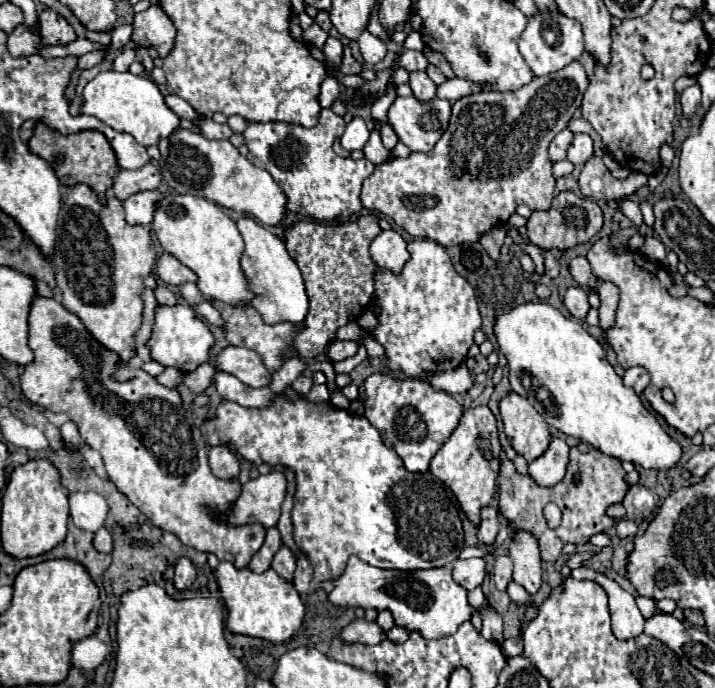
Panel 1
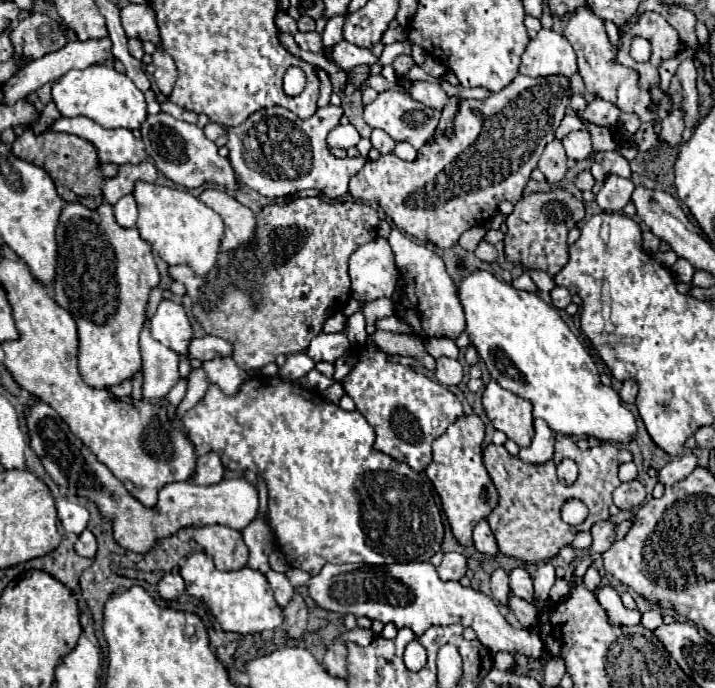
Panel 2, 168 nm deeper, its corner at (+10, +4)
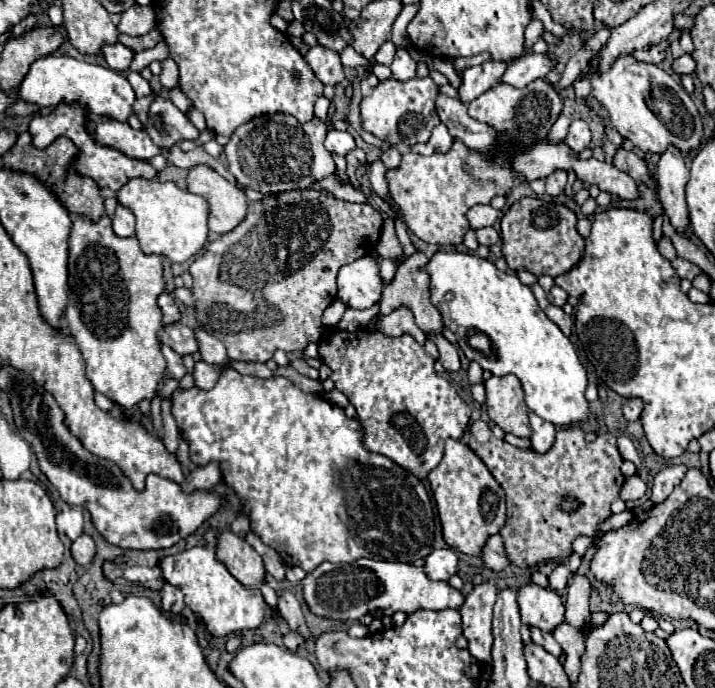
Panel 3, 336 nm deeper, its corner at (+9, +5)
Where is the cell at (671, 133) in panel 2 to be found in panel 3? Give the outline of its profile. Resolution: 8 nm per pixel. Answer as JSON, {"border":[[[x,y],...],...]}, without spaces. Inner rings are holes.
{"border":[[[673,145],[661,155],[657,165],[657,183],[659,183],[659,197],[663,203],[665,213],[669,215],[673,227],[687,235],[689,211],[685,203],[685,185],[689,181],[689,169],[679,149]]]}

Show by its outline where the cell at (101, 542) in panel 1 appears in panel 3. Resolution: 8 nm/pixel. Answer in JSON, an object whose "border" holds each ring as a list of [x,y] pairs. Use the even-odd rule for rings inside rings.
{"border":[[[83,533],[79,539],[73,541],[71,555],[73,555],[73,559],[79,565],[89,565],[93,561],[93,557],[95,557],[95,543],[93,543],[93,539],[87,533]]]}

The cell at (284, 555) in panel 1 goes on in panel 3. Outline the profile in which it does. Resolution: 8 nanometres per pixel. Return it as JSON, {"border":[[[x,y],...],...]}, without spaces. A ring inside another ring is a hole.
{"border":[[[283,591],[279,595],[279,603],[277,603],[277,609],[281,613],[281,617],[289,623],[291,629],[299,631],[305,639],[311,635],[307,625],[305,625],[305,617],[301,613],[301,607],[299,607],[299,601],[295,599],[295,595],[291,591]]]}

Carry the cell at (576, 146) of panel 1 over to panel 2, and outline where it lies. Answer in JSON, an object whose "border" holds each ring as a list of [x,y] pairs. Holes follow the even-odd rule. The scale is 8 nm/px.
{"border":[[[576,130],[576,132],[570,132],[564,140],[564,150],[566,150],[566,156],[568,158],[574,158],[574,160],[584,160],[592,154],[592,142],[590,142],[590,132],[588,130]]]}

